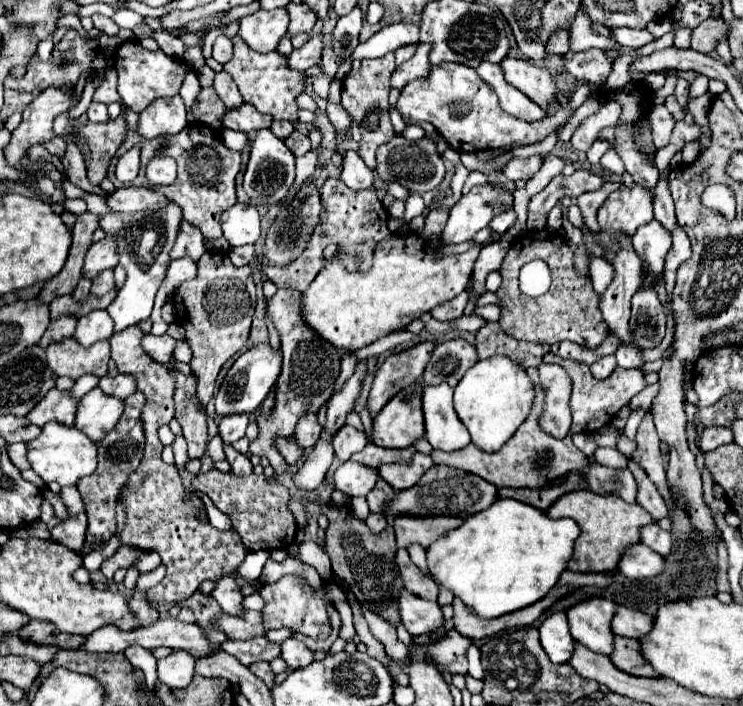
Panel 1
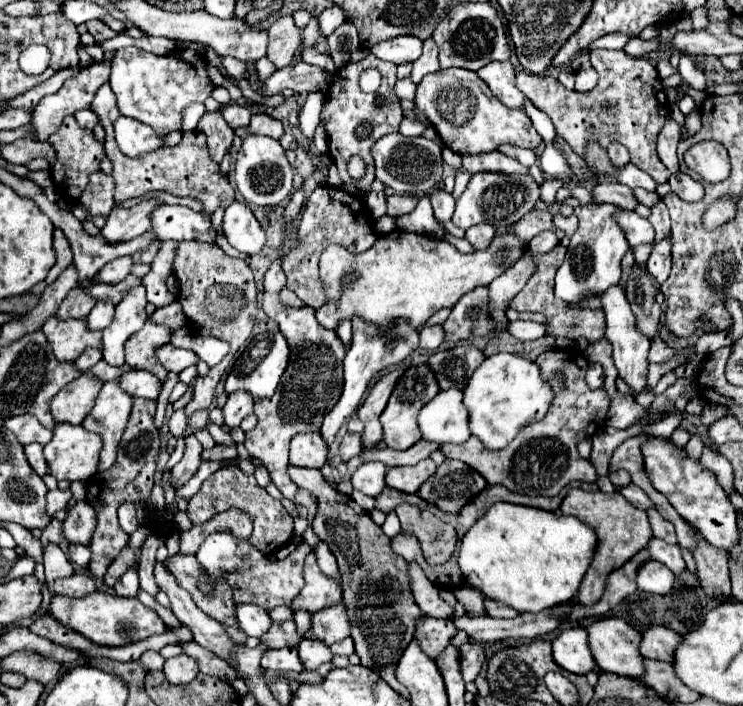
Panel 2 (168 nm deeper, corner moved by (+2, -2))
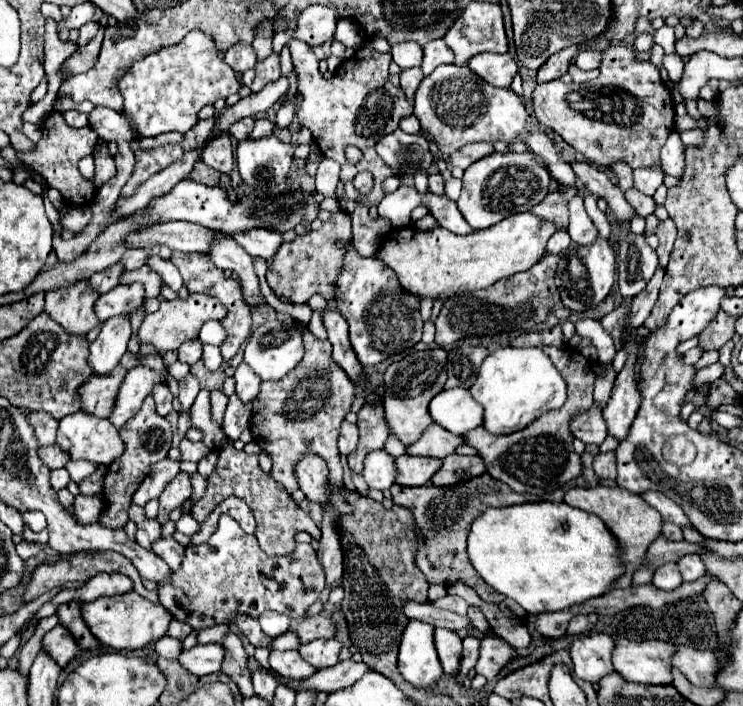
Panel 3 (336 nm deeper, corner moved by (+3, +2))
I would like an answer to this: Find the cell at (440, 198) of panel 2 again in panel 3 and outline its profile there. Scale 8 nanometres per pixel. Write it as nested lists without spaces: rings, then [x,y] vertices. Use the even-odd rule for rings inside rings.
[[[439,172],[429,176],[429,190],[431,190],[433,194],[441,194],[441,196],[445,196],[445,180],[443,180],[443,176],[441,176]]]

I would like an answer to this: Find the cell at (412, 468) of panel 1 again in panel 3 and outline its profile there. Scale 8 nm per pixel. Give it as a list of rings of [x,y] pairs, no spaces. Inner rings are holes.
[[[399,456],[397,464],[397,478],[395,482],[401,486],[425,486],[431,476],[441,468],[441,460],[437,458],[417,458],[417,456]]]

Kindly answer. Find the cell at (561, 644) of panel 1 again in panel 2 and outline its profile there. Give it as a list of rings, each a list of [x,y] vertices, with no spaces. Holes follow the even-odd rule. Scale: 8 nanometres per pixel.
[[[584,628],[564,630],[552,642],[552,654],[558,666],[572,674],[588,674],[596,668],[594,656],[590,654],[588,646],[588,634]]]

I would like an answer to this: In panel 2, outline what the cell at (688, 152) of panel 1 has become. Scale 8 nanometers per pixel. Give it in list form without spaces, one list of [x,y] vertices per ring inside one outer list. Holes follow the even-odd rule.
[[[668,118],[666,126],[658,136],[658,156],[662,164],[674,174],[678,172],[678,158],[676,158],[678,142],[680,142],[680,126],[672,118]]]

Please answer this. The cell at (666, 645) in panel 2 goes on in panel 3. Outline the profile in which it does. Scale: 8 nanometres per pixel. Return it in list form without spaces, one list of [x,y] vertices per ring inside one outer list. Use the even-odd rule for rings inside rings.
[[[675,644],[675,652],[671,654],[671,662],[677,670],[681,670],[687,680],[695,686],[711,688],[717,672],[717,658],[711,650],[697,650],[693,646]]]

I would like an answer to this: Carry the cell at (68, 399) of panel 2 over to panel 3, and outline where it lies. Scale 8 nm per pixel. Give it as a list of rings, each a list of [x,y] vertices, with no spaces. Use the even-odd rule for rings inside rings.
[[[115,366],[115,370],[109,374],[91,374],[89,382],[83,382],[83,386],[77,388],[81,410],[97,418],[107,418],[125,372],[125,368]]]

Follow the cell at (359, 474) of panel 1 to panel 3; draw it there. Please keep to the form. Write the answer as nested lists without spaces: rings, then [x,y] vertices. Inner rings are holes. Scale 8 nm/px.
[[[375,450],[367,454],[365,466],[363,466],[363,478],[369,488],[375,490],[389,490],[395,482],[395,462],[385,450]]]

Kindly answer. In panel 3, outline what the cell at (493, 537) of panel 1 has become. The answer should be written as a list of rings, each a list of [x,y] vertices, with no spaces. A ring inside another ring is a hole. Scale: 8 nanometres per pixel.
[[[533,502],[485,510],[471,524],[467,538],[467,554],[473,568],[491,588],[515,600],[529,614],[545,610],[555,612],[573,604],[581,604],[593,596],[601,596],[623,572],[621,562],[617,558],[617,540],[607,530],[607,526],[603,526],[601,518],[585,510],[573,508],[565,502]]]

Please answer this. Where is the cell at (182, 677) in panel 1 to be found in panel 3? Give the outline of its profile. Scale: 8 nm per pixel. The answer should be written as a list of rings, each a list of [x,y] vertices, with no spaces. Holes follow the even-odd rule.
[[[197,644],[191,650],[183,650],[177,658],[185,670],[195,676],[205,676],[221,670],[223,646],[221,644]]]

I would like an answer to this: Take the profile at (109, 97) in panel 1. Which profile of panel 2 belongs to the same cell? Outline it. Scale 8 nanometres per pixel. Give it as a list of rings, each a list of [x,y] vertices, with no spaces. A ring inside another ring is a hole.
[[[104,84],[98,90],[90,110],[98,116],[100,126],[104,126],[104,130],[106,130],[104,148],[106,148],[106,156],[114,164],[112,176],[116,182],[116,192],[114,192],[116,204],[130,200],[130,198],[140,198],[148,192],[168,192],[172,196],[198,198],[204,204],[204,214],[210,216],[218,206],[226,208],[230,202],[234,202],[234,190],[232,190],[228,178],[224,178],[220,174],[220,166],[214,166],[214,162],[210,162],[206,136],[200,130],[184,132],[182,142],[174,148],[160,148],[156,152],[148,152],[138,158],[126,158],[126,156],[122,156],[122,152],[118,150],[118,146],[114,142],[112,122],[120,116],[120,110],[116,106],[116,96],[114,96],[110,84]]]

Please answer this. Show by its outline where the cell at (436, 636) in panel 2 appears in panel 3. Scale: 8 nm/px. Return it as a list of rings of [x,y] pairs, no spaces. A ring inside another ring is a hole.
[[[435,628],[435,648],[441,660],[441,666],[447,674],[455,674],[461,660],[461,638],[453,630]]]

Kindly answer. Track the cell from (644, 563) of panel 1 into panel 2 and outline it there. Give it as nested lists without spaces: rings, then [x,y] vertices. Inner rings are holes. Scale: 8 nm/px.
[[[656,560],[646,562],[646,566],[638,570],[638,588],[644,592],[658,594],[658,596],[666,596],[672,590],[674,580],[676,576]]]

